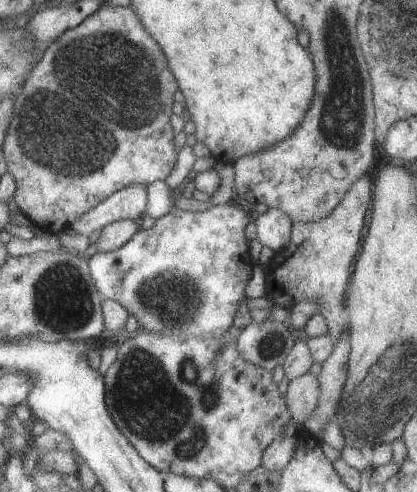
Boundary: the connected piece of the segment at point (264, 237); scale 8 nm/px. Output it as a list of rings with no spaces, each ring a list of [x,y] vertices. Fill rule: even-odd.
[[[268,209],[255,220],[257,236],[263,248],[281,253],[292,240],[294,221],[282,209]]]

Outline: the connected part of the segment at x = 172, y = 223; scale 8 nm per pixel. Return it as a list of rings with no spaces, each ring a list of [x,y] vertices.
[[[225,204],[212,206],[204,212],[192,212],[174,208],[166,216],[159,218],[153,228],[149,230],[141,229],[140,232],[122,248],[112,252],[97,252],[90,259],[90,270],[96,288],[101,292],[104,299],[112,299],[119,302],[132,316],[135,316],[142,325],[142,330],[159,332],[161,335],[177,336],[179,338],[195,337],[221,337],[229,328],[233,326],[239,300],[249,298],[249,285],[253,274],[257,272],[257,255],[252,252],[250,242],[245,238],[245,228],[251,223],[251,218],[243,206],[237,204]]]

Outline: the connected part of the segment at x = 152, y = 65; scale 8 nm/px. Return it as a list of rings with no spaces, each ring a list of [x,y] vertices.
[[[102,7],[96,14],[81,22],[79,26],[67,30],[61,37],[55,39],[43,54],[45,56],[41,56],[37,68],[32,71],[30,78],[23,84],[23,88],[16,95],[13,121],[4,143],[3,154],[7,162],[8,171],[17,180],[18,192],[14,201],[18,209],[44,232],[59,235],[66,229],[71,229],[72,225],[81,216],[89,213],[92,209],[96,209],[98,205],[101,205],[107,198],[110,198],[118,191],[133,184],[151,185],[156,181],[164,181],[169,176],[171,170],[175,168],[177,160],[179,160],[179,151],[175,146],[176,134],[173,126],[171,126],[173,102],[175,102],[173,96],[179,90],[179,84],[177,84],[177,78],[175,78],[173,70],[169,68],[169,60],[167,60],[165,52],[161,50],[157,40],[153,38],[148,28],[144,26],[140,15],[132,7]]]

